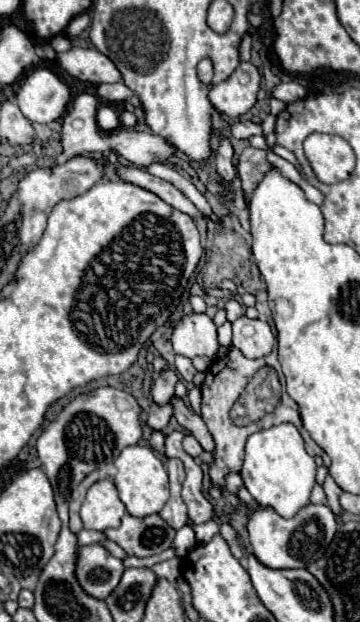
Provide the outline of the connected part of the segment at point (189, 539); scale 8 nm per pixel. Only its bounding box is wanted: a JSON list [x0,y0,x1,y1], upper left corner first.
[173,526,197,558]

